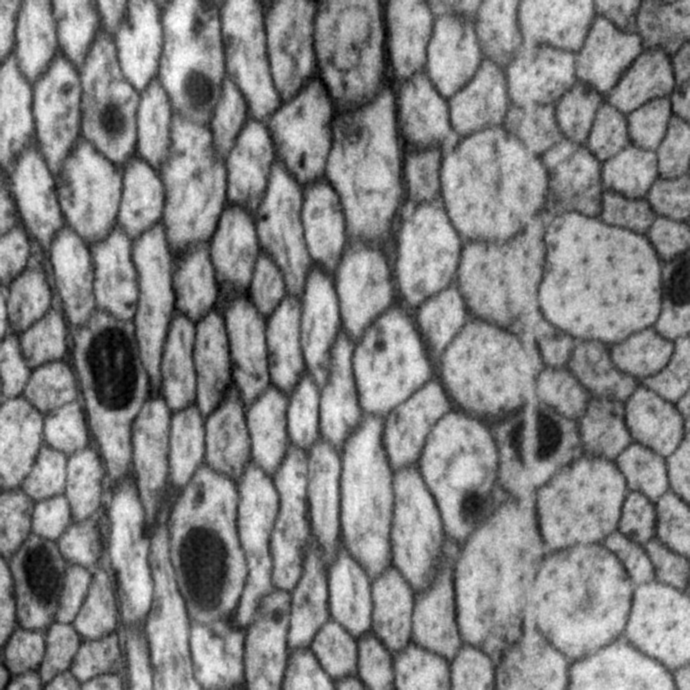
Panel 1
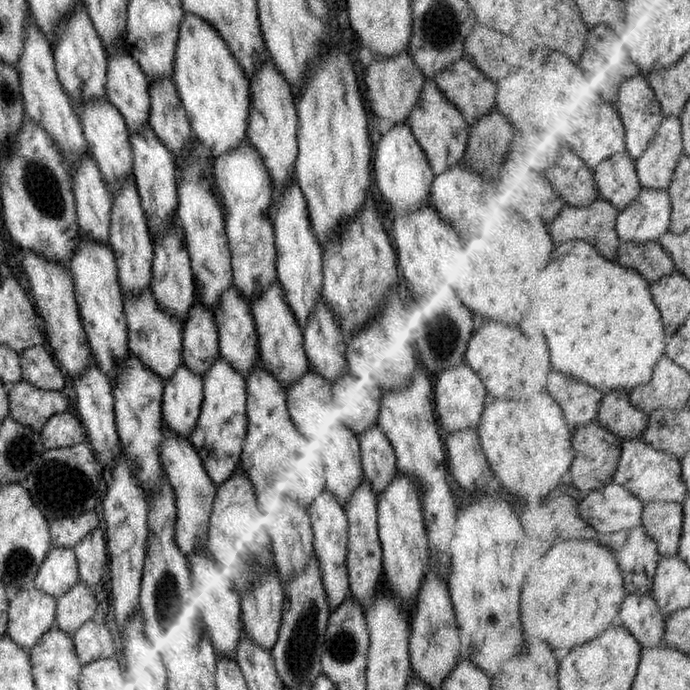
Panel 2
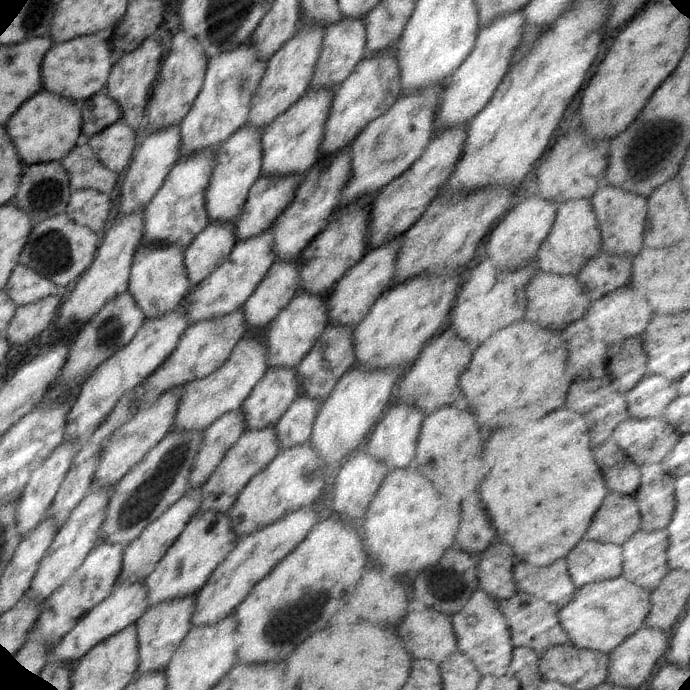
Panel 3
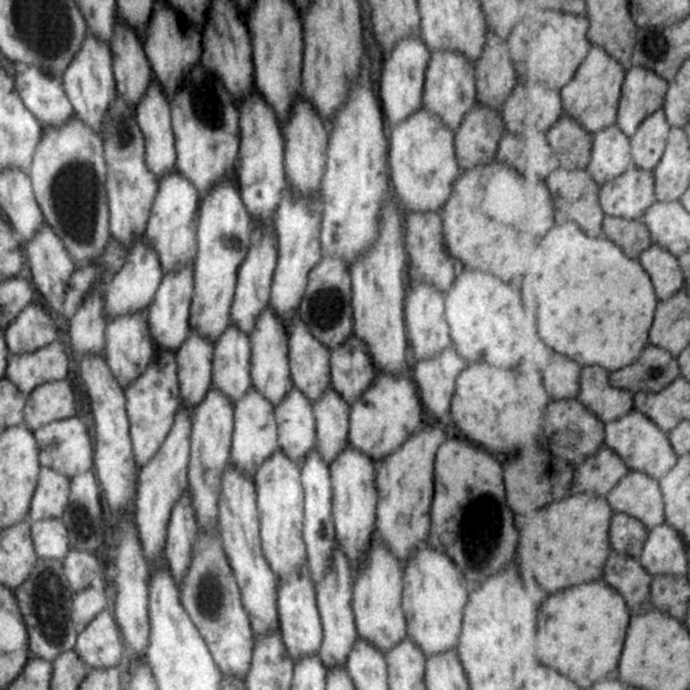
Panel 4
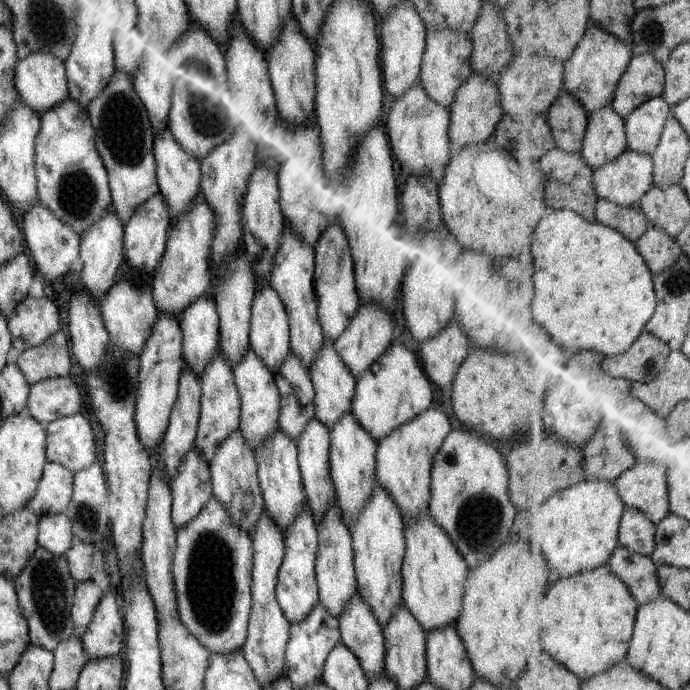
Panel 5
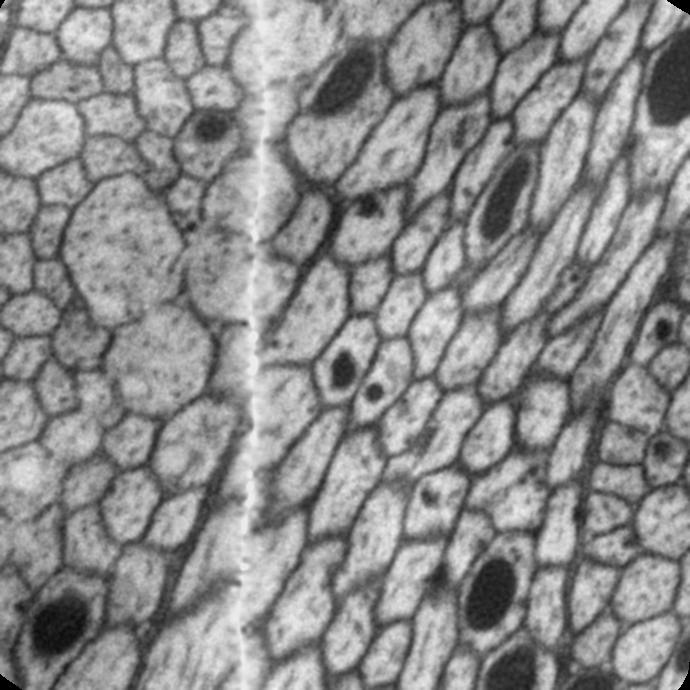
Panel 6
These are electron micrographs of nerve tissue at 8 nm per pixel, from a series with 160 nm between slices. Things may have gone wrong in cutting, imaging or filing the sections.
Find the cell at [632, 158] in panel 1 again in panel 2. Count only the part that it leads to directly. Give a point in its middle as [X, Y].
[648, 220]

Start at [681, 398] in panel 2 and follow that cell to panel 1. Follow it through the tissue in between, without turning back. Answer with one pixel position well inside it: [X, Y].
[645, 354]

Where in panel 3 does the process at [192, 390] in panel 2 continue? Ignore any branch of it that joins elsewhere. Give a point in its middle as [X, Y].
[212, 244]

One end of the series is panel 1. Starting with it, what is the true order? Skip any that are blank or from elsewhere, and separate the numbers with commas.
1, 5, 4, 6, 3, 2

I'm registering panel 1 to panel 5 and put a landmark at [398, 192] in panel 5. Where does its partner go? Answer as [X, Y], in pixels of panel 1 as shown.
[403, 196]

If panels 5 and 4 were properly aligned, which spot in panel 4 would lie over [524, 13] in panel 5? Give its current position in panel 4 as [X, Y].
[529, 17]

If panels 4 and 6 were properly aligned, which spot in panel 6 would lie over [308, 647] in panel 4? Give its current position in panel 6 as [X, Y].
[541, 106]

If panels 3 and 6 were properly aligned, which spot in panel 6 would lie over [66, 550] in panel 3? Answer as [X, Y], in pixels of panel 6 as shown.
[589, 93]

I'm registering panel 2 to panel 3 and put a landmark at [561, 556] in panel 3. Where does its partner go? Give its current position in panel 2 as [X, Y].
[652, 351]

